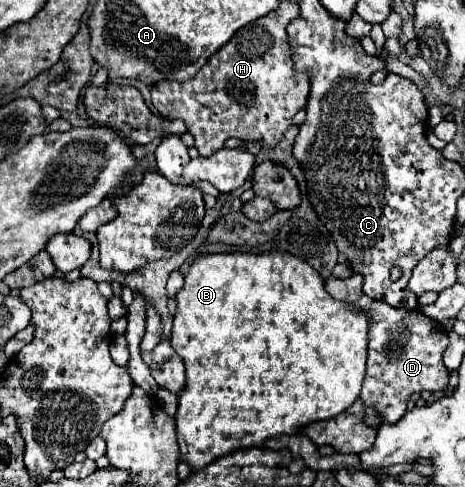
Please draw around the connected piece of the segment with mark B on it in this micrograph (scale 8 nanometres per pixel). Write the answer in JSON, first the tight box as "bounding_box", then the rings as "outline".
{"bounding_box":[171,252,367,470],"outline":[[[265,252],[265,254],[207,254],[199,256],[189,272],[185,274],[185,286],[177,292],[177,314],[173,318],[173,334],[171,334],[173,350],[185,362],[185,388],[179,392],[179,408],[175,414],[177,422],[177,444],[181,462],[189,464],[191,470],[201,470],[209,464],[209,460],[229,454],[231,450],[239,450],[241,446],[265,446],[269,438],[281,434],[299,434],[307,424],[329,420],[341,412],[345,412],[359,396],[361,384],[365,378],[365,362],[367,362],[367,316],[359,310],[349,308],[349,304],[335,300],[323,286],[321,276],[313,270],[305,260],[295,258],[287,252]]]}

